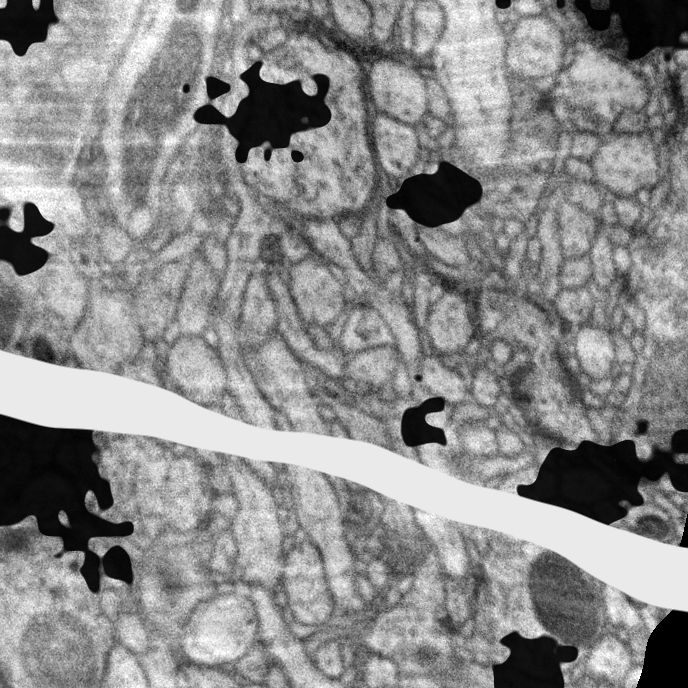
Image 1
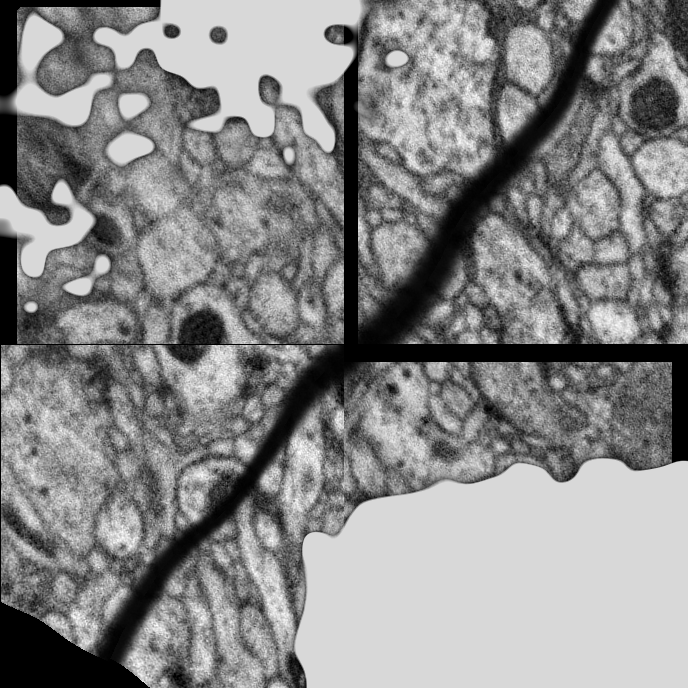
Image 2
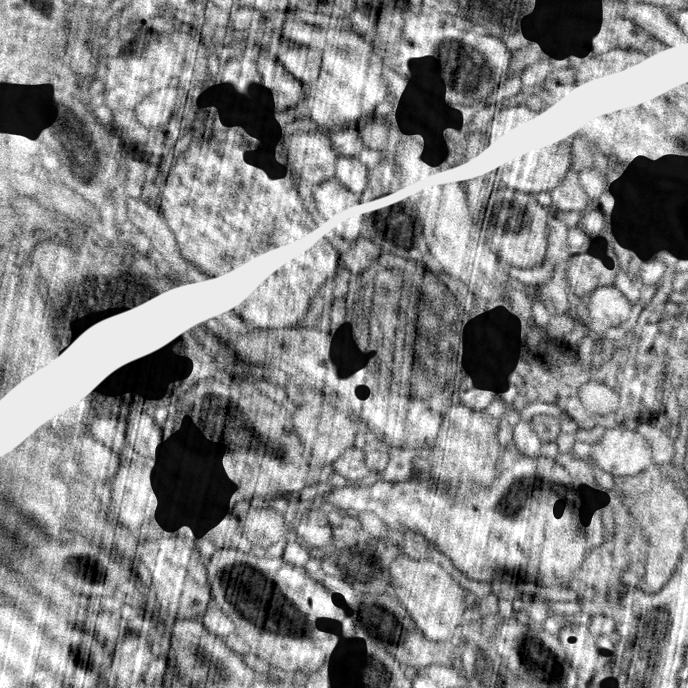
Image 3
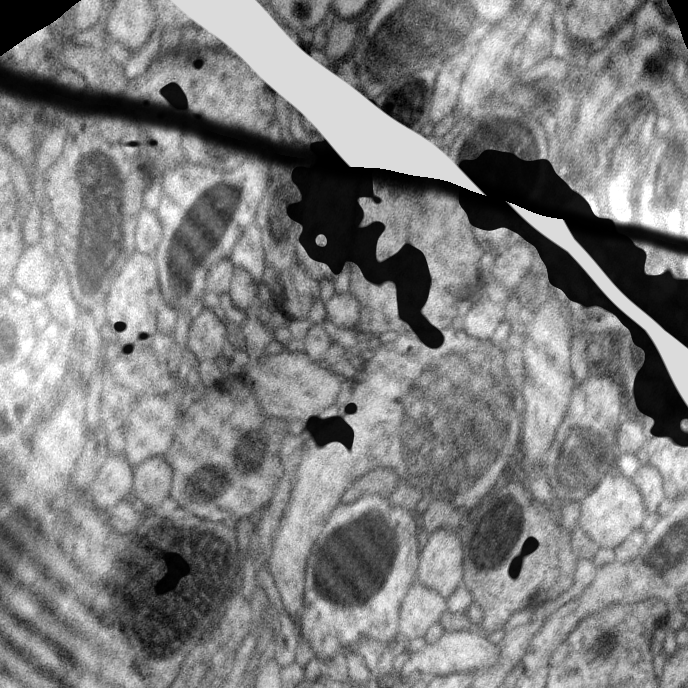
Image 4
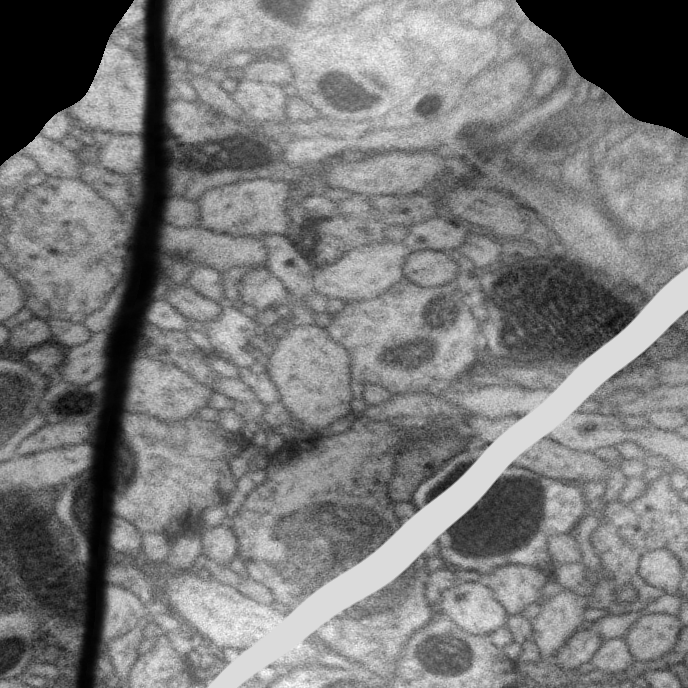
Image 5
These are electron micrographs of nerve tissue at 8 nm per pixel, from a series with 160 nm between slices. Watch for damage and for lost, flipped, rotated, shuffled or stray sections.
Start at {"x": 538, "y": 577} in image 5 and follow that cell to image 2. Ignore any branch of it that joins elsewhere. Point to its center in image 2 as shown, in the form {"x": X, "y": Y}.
{"x": 529, "y": 65}

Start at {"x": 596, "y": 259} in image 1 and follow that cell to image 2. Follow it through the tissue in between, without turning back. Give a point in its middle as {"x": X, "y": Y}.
{"x": 613, "y": 163}

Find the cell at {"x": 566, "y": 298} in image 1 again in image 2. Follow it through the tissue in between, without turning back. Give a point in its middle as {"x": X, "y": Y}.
{"x": 597, "y": 282}

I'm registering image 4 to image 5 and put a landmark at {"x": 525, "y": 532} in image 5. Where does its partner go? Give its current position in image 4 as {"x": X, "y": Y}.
{"x": 367, "y": 590}

